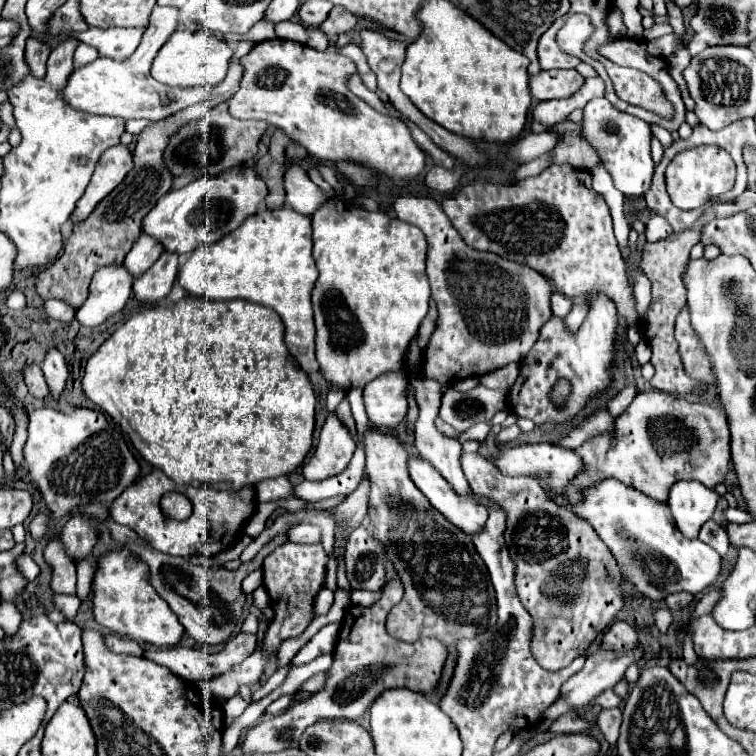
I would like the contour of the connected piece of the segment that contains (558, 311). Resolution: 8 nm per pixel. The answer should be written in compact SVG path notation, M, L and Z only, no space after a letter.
M561 293L551 295L551 311L555 317L565 317L571 311L571 307L573 307L573 301L567 299L565 295Z

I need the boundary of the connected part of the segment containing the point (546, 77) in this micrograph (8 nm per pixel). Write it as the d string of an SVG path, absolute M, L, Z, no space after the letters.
M549 69L539 71L537 75L529 75L531 95L537 101L549 99L565 99L573 95L585 79L575 69Z

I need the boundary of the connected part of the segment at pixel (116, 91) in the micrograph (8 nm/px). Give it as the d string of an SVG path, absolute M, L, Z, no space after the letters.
M157 5L151 13L149 29L145 31L137 51L129 59L123 59L123 61L99 57L97 61L81 69L75 69L73 75L69 77L67 87L63 89L65 101L69 101L69 105L73 105L75 109L81 109L93 115L111 115L111 117L121 117L121 119L149 119L149 121L161 121L189 105L205 101L209 97L209 87L195 87L195 89L167 87L167 85L157 83L149 73L157 51L175 31L179 17L181 13L177 9Z

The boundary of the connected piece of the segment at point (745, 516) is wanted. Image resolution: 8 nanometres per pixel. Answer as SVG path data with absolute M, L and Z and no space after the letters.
M727 507L725 509L725 521L727 523L747 523L751 519L753 517L745 509L733 509L733 507Z

